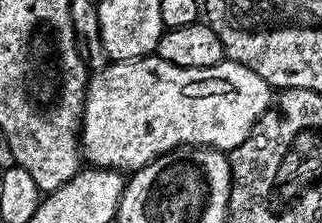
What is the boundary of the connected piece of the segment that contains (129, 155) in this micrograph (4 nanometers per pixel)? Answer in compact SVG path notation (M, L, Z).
M150 55L148 57L136 57L134 61L115 61L106 64L104 69L98 69L89 78L89 86L85 89L85 110L81 116L81 148L83 157L90 166L98 169L115 169L118 171L136 171L145 165L150 165L155 159L159 159L165 153L172 153L173 150L182 147L192 147L195 145L207 145L210 149L220 149L222 151L231 151L239 147L249 138L253 128L257 125L257 120L270 109L274 104L274 90L255 71L243 67L239 63L231 60L221 61L218 65L203 67L202 69L188 69L179 67L175 63L165 61L163 58Z

